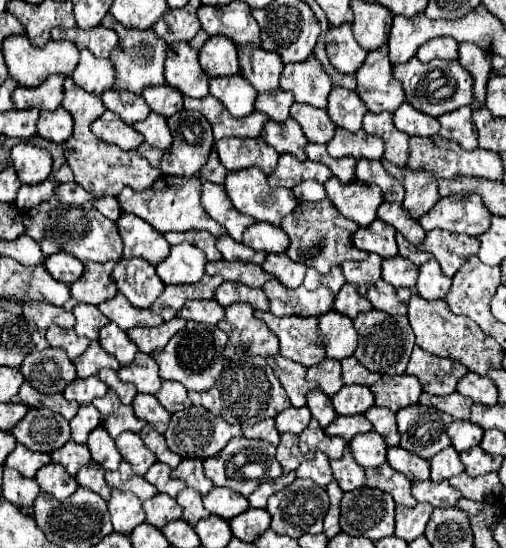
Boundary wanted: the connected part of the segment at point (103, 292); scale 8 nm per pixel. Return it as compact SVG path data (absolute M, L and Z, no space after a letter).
M87 262L83 276L71 284L71 298L65 302L65 310L73 310L77 304L101 304L105 300L115 298L117 288L111 282L111 270L115 262L95 264Z

